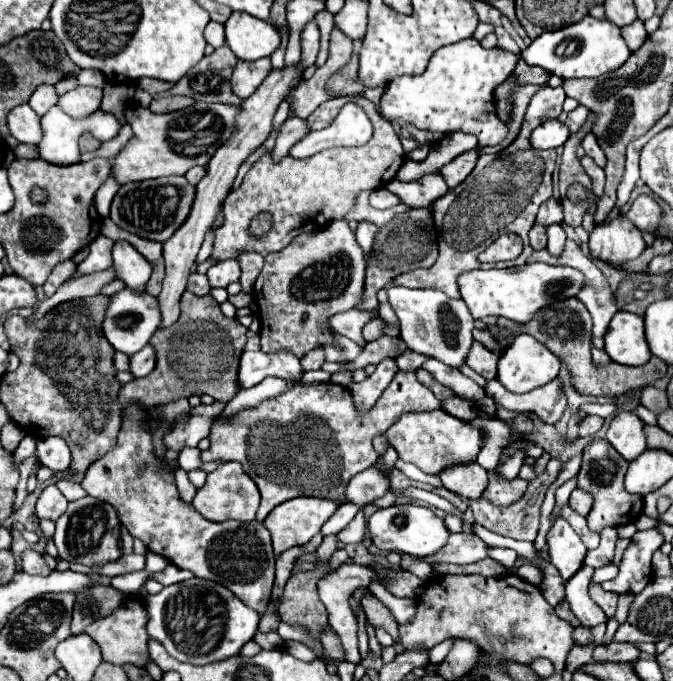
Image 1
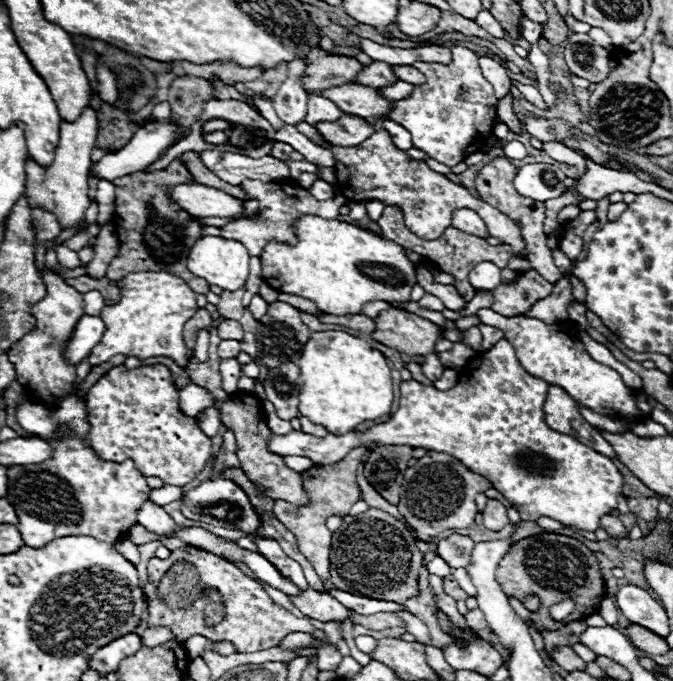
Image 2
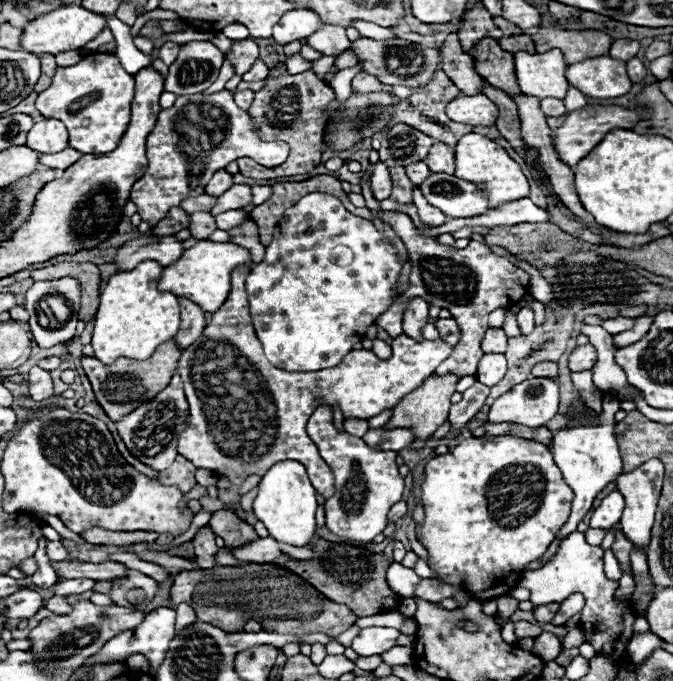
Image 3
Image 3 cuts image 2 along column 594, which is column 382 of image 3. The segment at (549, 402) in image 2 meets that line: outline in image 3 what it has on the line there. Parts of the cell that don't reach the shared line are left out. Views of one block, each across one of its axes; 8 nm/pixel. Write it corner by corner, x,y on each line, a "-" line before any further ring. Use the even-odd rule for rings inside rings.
396,428
396,430
368,430
362,438
370,448
376,450
402,450
412,442
412,432
406,428

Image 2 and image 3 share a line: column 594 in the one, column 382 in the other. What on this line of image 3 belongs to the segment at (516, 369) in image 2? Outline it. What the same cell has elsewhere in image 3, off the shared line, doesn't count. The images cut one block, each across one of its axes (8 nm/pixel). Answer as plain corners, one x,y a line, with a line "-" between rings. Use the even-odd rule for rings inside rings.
326,406
316,408
306,430
336,476
336,492
326,500
326,528
352,544
368,544
386,528
388,510
402,500
404,480
396,466
398,454
392,450
372,450
364,444
364,440
338,432
332,420
332,410

